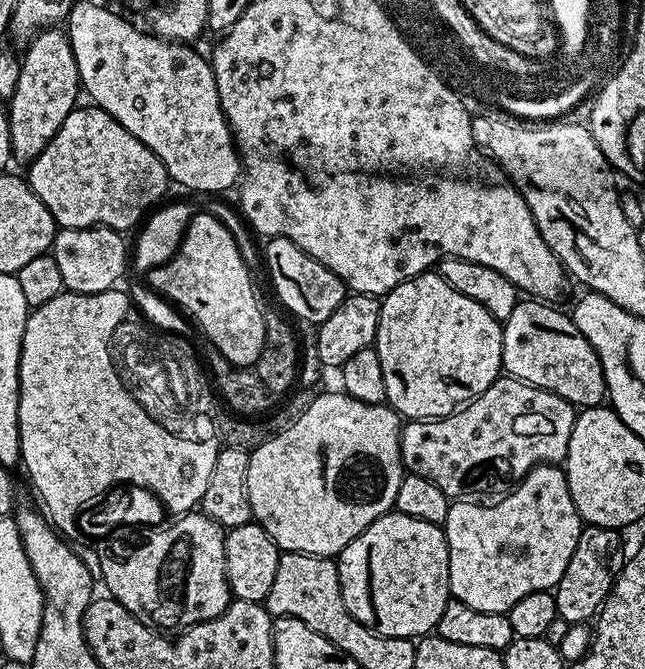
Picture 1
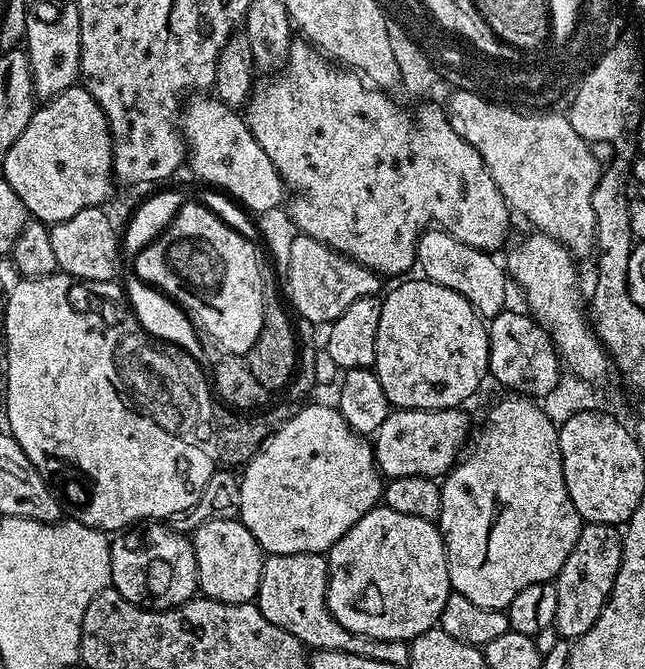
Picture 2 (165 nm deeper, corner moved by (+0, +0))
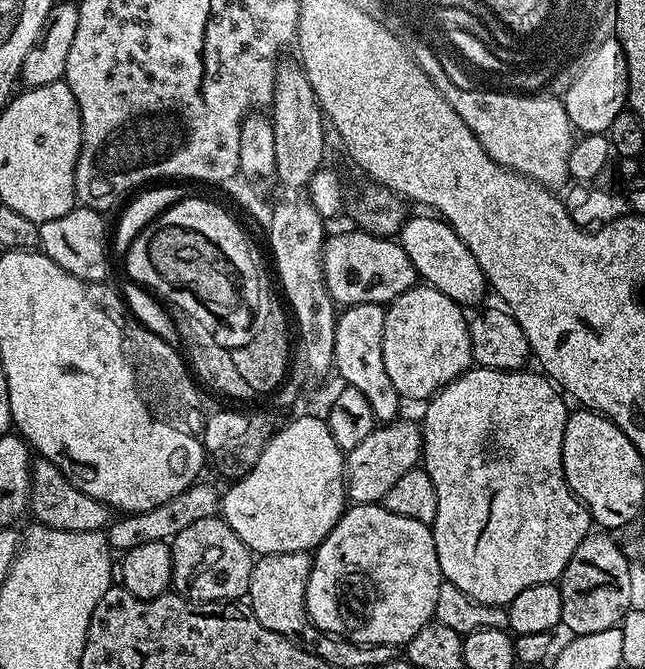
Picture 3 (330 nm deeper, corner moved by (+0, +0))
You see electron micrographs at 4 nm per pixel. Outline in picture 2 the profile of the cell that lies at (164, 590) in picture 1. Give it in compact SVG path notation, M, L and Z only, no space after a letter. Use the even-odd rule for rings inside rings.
M148 526L140 533L128 530L113 535L110 540L111 587L122 594L126 602L149 610L176 608L193 599L200 586L191 539L164 527L168 526Z

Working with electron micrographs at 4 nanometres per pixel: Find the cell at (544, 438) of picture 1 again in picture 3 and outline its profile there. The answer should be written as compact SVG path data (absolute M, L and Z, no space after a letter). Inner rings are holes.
M397 418L381 423L354 450L346 453L344 482L346 496L352 504L379 504L386 490L406 474L406 470L417 467L424 455L424 433L421 425L412 420Z

